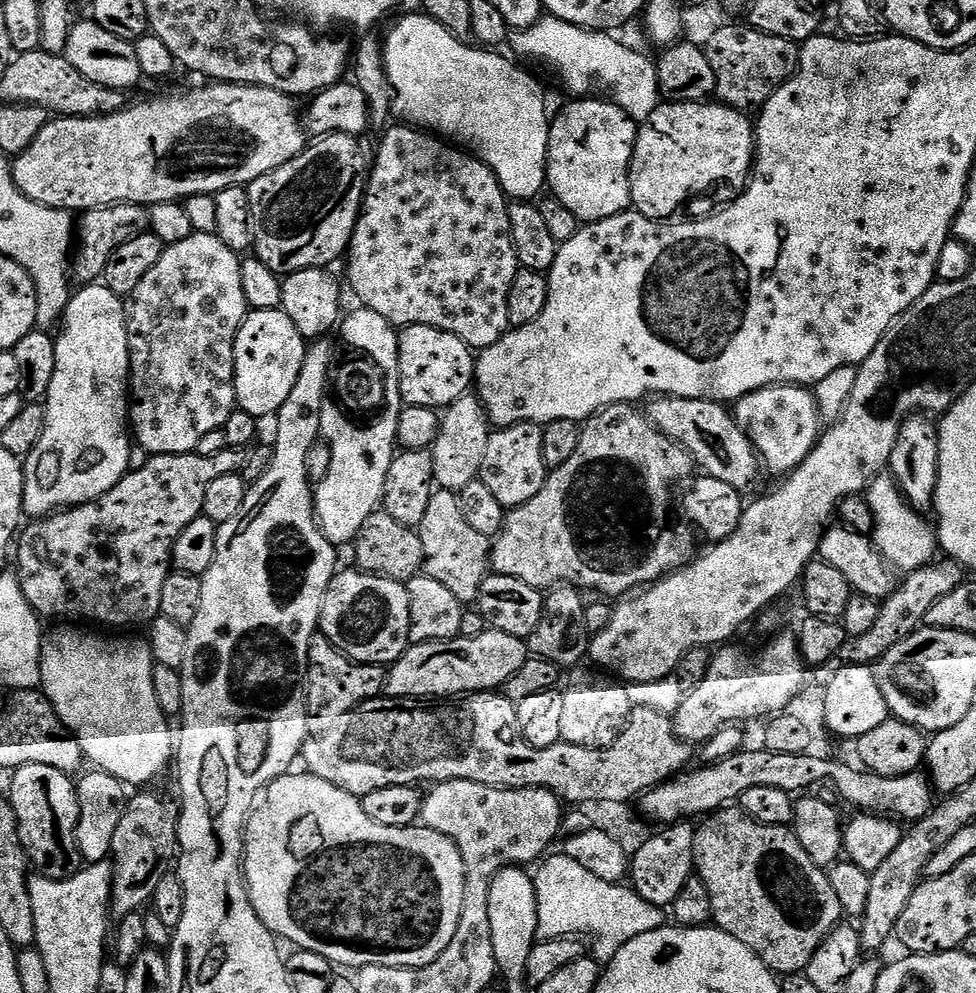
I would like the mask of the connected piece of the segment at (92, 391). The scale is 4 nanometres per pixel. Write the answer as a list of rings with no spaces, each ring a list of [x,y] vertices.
[[[97,282],[79,289],[80,293],[73,295],[68,301],[68,309],[64,311],[62,323],[58,328],[56,342],[56,361],[54,362],[54,382],[50,382],[50,390],[46,397],[46,426],[42,430],[42,438],[38,438],[38,446],[28,456],[23,457],[24,465],[24,512],[32,518],[43,518],[52,515],[66,508],[74,508],[78,504],[85,504],[91,500],[97,500],[102,494],[106,494],[110,489],[127,476],[129,470],[130,450],[133,448],[133,441],[130,439],[130,377],[128,367],[130,366],[130,354],[128,353],[128,331],[124,321],[125,301],[121,297],[115,296],[103,283]]]

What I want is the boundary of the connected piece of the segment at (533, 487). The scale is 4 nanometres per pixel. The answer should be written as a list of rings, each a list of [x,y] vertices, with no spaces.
[[[512,424],[508,428],[496,428],[489,435],[486,442],[486,455],[482,458],[478,479],[486,482],[486,486],[494,494],[494,498],[498,498],[498,502],[502,502],[502,506],[506,510],[530,502],[530,498],[534,498],[534,494],[538,494],[538,490],[542,490],[542,486],[548,480],[550,469],[544,465],[542,458],[543,433],[544,429],[539,424]]]

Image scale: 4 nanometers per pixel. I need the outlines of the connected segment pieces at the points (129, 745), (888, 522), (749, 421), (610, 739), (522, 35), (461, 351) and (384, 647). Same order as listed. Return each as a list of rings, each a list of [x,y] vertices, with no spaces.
[[[56,626],[52,633],[43,637],[40,645],[40,688],[49,702],[54,706],[54,710],[62,718],[62,722],[67,726],[69,732],[76,737],[77,742],[82,746],[84,759],[89,765],[95,766],[99,771],[116,776],[125,786],[140,784],[136,786],[148,786],[151,780],[156,780],[164,771],[169,771],[174,760],[174,732],[168,729],[169,717],[164,715],[164,711],[158,706],[158,698],[154,694],[154,678],[152,669],[154,661],[152,650],[143,639],[140,640],[111,640],[108,636],[95,636],[92,632],[83,632],[80,626]]]
[[[881,474],[868,485],[866,499],[872,517],[876,523],[874,529],[874,543],[876,549],[882,553],[893,568],[901,573],[912,573],[917,568],[933,563],[935,552],[938,552],[938,536],[927,524],[925,517],[915,512],[909,504],[904,501],[904,495],[900,493],[895,480],[891,475]]]
[[[775,384],[754,390],[735,401],[734,415],[738,426],[756,447],[763,467],[772,472],[787,474],[794,471],[812,452],[822,435],[822,417],[811,387],[799,384]]]
[[[577,666],[571,669],[563,681],[560,739],[563,743],[574,746],[608,748],[620,737],[620,731],[628,725],[628,718],[632,715],[634,706],[628,697],[628,689],[623,683],[591,667],[588,667],[589,669],[586,667],[588,666]]]
[[[543,15],[534,26],[517,28],[511,33],[510,45],[520,56],[549,64],[556,76],[576,98],[584,98],[595,88],[601,88],[607,99],[616,104],[637,126],[644,124],[662,103],[656,60],[635,52],[628,44],[615,40],[615,35],[579,28],[577,24],[562,22],[556,16]]]
[[[421,324],[399,329],[398,335],[398,374],[405,405],[443,410],[458,398],[469,395],[476,378],[476,356],[462,338]]]
[[[337,571],[324,595],[319,631],[349,660],[391,666],[410,646],[410,594],[401,581],[369,572]]]

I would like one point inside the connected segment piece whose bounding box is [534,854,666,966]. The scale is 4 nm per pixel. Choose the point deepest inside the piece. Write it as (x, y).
(571, 902)

